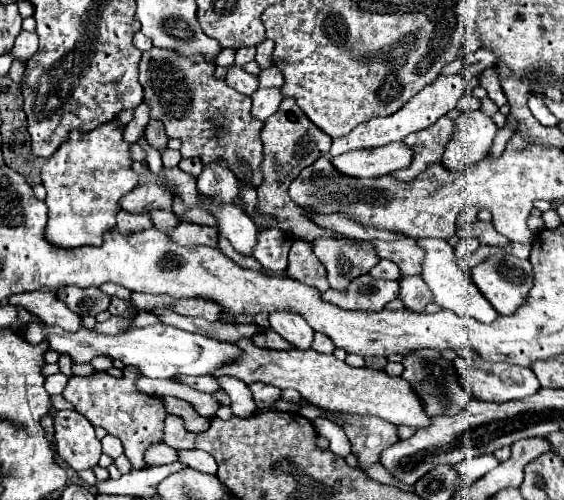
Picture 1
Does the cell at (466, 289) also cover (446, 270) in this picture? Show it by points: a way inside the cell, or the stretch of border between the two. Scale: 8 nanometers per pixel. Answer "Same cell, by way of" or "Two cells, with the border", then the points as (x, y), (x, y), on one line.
Same cell, by way of (457, 279)

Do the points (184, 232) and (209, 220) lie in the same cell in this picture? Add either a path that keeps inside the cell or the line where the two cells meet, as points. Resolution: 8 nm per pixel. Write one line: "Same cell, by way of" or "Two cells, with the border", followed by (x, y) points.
Two cells, with the border (180, 222), (194, 223), (194, 225), (206, 225), (207, 227), (216, 227)

